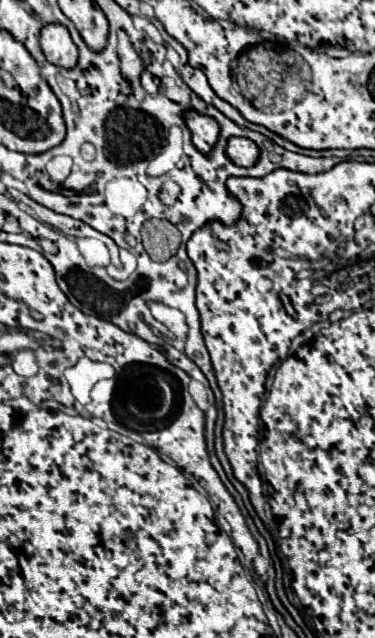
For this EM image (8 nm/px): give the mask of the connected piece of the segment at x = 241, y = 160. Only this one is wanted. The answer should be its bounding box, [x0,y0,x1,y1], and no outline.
[227,138,259,168]

